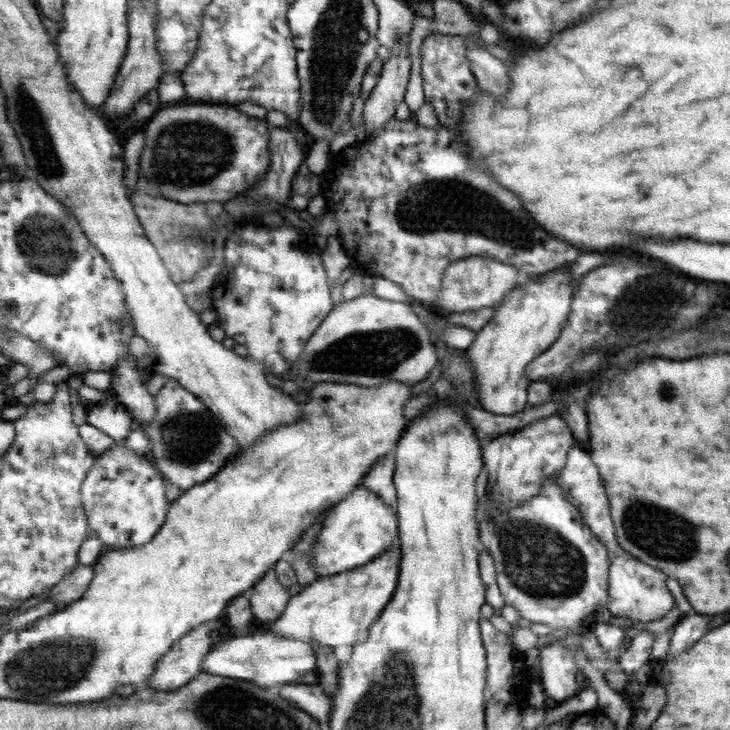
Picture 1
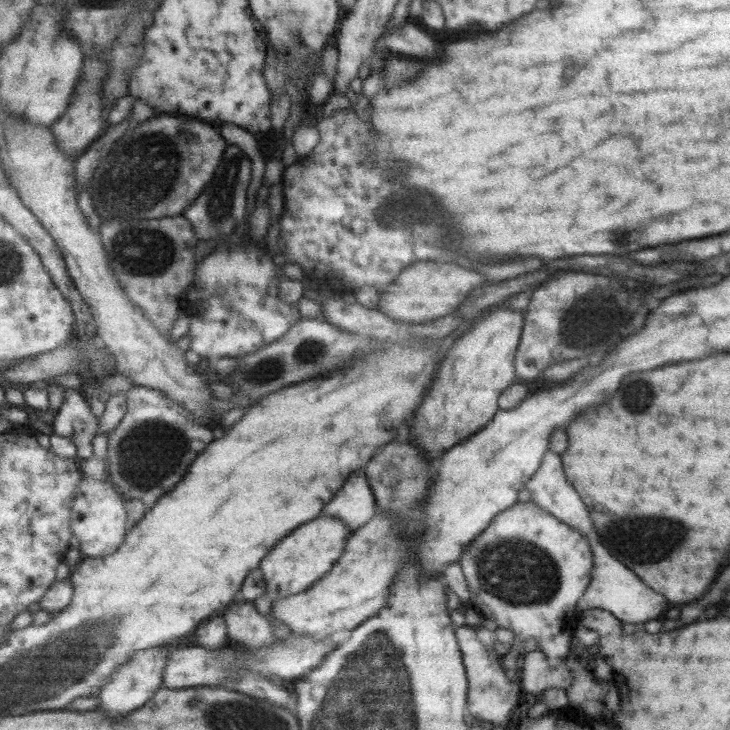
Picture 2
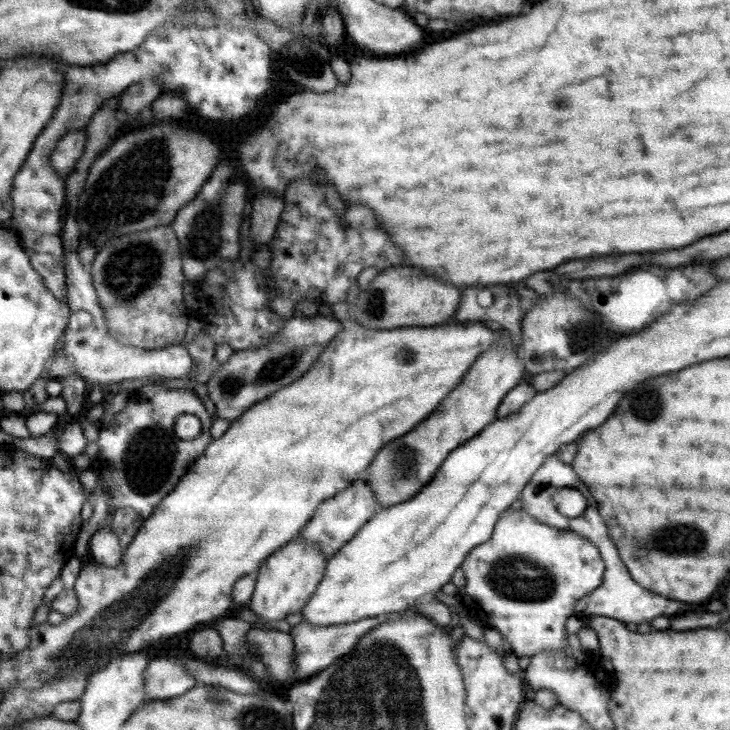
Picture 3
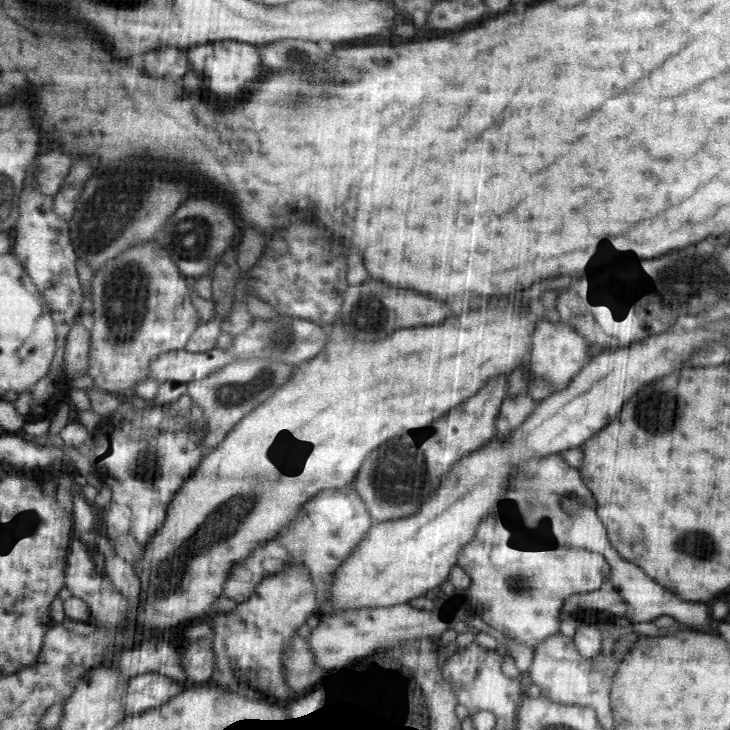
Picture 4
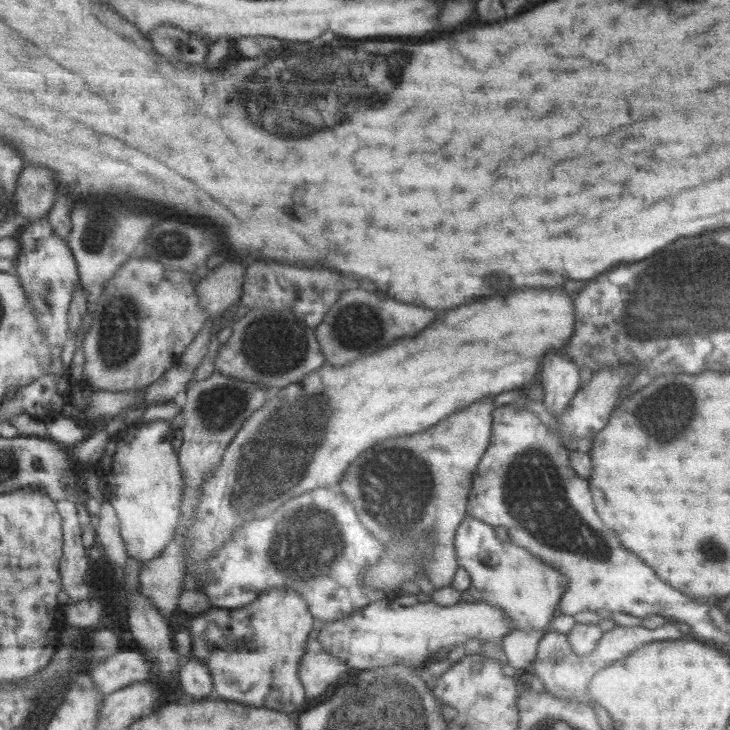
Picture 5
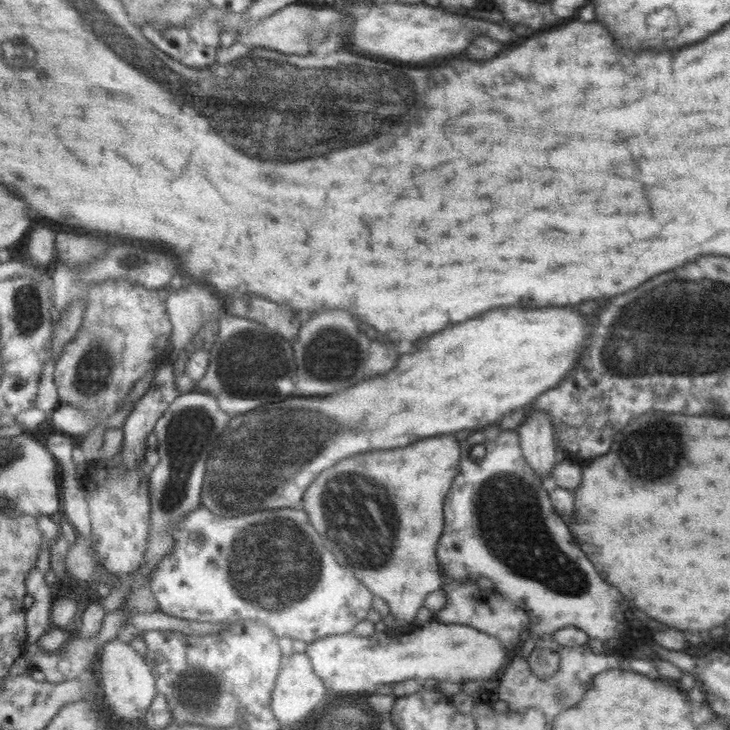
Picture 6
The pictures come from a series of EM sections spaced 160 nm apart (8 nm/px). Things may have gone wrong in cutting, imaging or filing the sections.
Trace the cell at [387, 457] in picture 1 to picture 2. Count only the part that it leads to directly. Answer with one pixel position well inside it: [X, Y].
[356, 504]

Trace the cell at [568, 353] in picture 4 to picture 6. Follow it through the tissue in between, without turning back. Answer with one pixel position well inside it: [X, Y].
[537, 435]

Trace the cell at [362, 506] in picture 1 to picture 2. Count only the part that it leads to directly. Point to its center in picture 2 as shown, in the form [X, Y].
[298, 563]

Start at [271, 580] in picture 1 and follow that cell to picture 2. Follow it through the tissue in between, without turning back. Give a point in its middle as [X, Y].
[246, 624]

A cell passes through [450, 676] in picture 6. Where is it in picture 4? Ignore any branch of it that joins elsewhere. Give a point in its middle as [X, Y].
[341, 638]

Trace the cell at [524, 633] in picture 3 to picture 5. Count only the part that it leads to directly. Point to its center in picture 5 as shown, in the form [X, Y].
[503, 574]

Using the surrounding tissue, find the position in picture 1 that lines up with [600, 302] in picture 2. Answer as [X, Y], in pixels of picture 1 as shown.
[635, 304]

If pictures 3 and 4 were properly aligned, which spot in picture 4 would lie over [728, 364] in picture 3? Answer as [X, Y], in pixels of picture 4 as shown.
[728, 364]

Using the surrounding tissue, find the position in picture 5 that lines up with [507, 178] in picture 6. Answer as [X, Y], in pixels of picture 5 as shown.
[519, 150]

